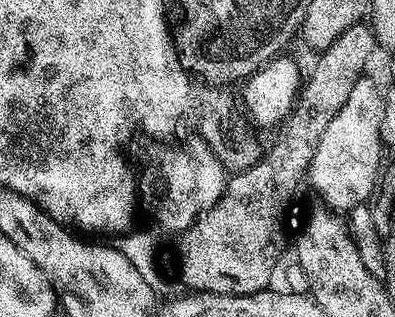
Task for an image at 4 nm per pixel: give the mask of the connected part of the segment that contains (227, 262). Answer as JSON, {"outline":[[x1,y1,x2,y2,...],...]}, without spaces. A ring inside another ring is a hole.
{"outline":[[360,22,349,26,349,30,345,30,345,34,341,34,341,38,337,38,337,42,333,42,333,46,322,49,318,53,319,61,311,68,311,73,306,73,305,79,302,81,299,95,295,98,295,105,291,107,290,113,286,120,281,125,283,137,276,142,270,149,269,147,264,151,263,159,259,163,253,165,251,168,246,168,243,172,234,173,228,179,227,190,223,197,219,199,209,210,205,210,193,222,193,226,189,226,184,232,178,233,177,240,179,240,179,276,188,284,192,293,196,292,212,292,213,294,221,294,222,296,248,296,254,292,264,291,268,287,267,284,275,276,275,267,279,264,279,255,283,252,283,219,287,216,287,207,291,204,291,199,295,196,295,191,299,188,299,183,308,179,308,173,311,171,311,159,315,153,316,146,321,142,321,134,325,134,326,128,329,127,329,122,333,122,333,117,337,114,337,110,341,110,341,106,345,106,346,100,349,98,349,93,353,91,353,86,364,75,365,62,371,51,377,47,375,38,375,29,368,26,366,23]]}

